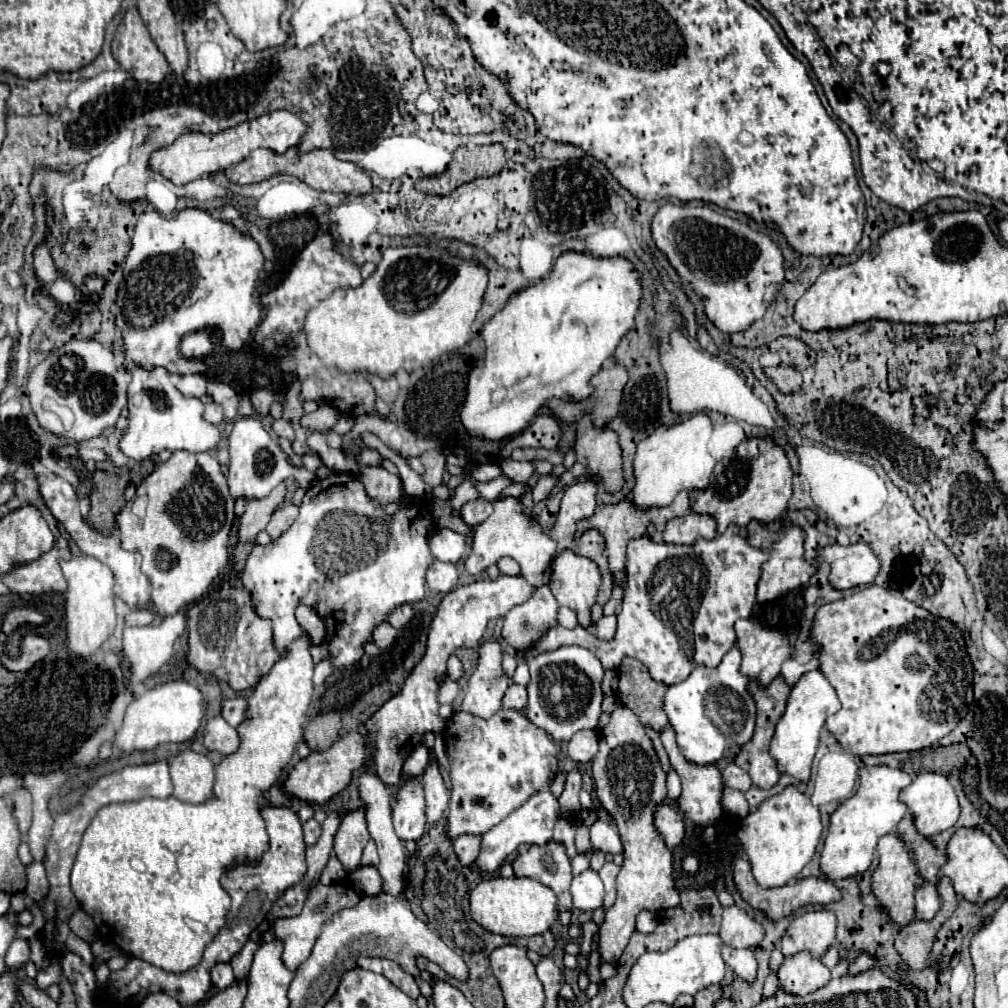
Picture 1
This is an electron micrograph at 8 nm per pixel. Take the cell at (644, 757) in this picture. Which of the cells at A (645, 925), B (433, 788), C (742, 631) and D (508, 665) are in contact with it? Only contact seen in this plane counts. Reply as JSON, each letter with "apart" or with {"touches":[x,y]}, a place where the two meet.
{"A":{"touches":[639,912]},"B":"apart","C":"apart","D":"apart"}

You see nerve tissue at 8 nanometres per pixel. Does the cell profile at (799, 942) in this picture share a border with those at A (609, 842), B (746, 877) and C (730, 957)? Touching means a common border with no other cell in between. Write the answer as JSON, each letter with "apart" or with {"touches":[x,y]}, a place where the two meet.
{"A":"apart","B":{"touches":[813,907]},"C":"apart"}

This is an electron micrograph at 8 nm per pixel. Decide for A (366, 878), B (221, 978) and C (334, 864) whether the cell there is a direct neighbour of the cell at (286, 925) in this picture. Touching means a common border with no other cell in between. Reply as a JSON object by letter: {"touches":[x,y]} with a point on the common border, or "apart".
{"A":{"touches":[354,888]},"B":"apart","C":{"touches":[332,883]}}

